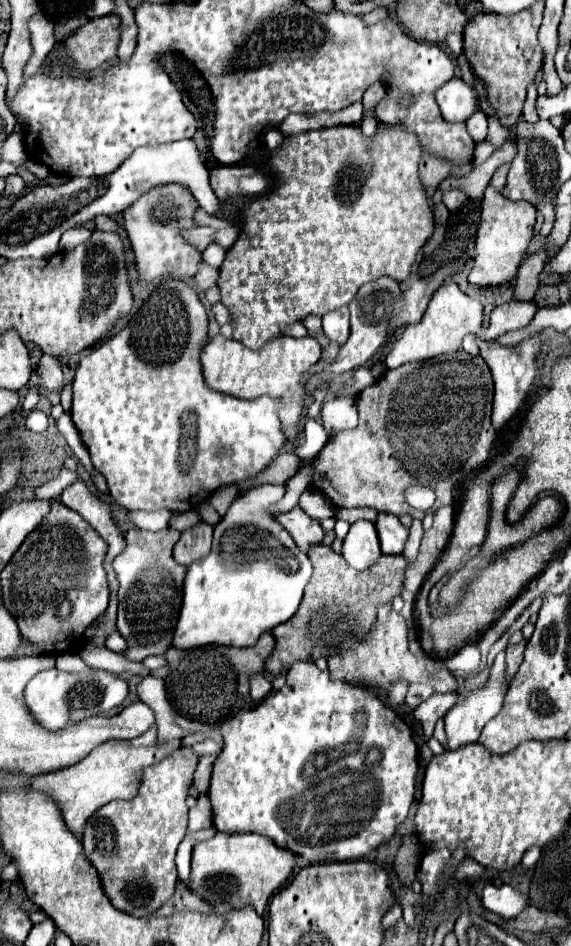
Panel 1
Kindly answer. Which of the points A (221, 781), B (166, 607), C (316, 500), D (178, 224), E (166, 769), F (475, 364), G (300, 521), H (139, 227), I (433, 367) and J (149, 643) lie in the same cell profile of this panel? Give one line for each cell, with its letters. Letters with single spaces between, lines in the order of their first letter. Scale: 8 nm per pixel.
A
B J
C
D H
E
F I
G

